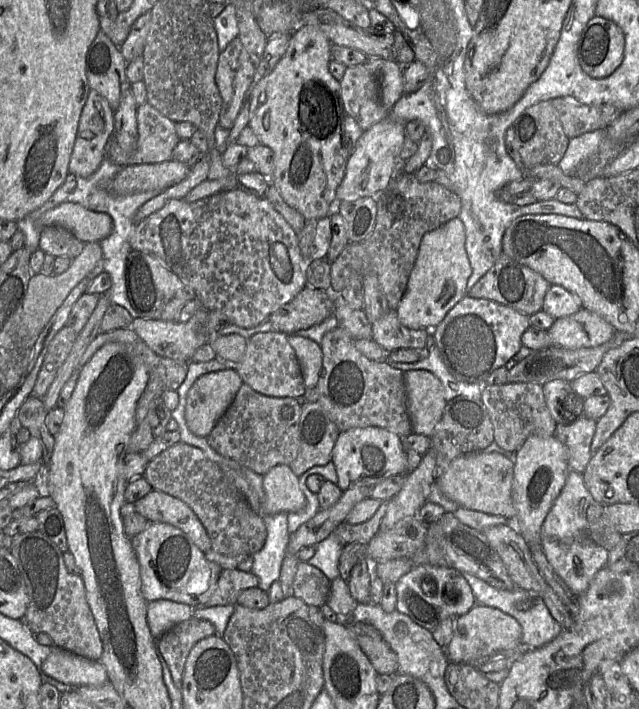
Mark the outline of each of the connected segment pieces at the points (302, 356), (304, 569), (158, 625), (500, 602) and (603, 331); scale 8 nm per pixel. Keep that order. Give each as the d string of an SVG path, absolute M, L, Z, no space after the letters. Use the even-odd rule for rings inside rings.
M299 335L288 336L288 343L296 353L305 387L315 388L323 365L323 352L320 345Z
M300 561L293 582L293 597L307 606L320 607L326 604L331 581L318 568Z
M160 599L147 604L147 624L158 639L176 624L192 617L194 608L188 604Z
M466 572L461 573L469 583L477 600L477 604L498 608L517 620L522 629L521 642L523 644L527 644L533 648L542 647L555 639L565 629L552 617L541 598L532 596L532 594L520 588L515 588L510 591L499 590L479 577Z
M582 308L571 316L556 319L547 332L552 346L579 349L610 341L616 330L598 314Z

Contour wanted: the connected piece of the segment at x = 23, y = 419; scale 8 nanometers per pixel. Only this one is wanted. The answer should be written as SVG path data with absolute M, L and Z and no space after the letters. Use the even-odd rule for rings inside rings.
M29 396L19 408L16 421L21 428L29 430L31 437L35 437L42 444L42 460L44 467L50 466L50 459L54 451L55 437L46 425L47 410L42 399Z

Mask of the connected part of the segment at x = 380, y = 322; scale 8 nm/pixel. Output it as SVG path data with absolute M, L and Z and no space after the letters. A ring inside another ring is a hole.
M394 310L372 323L372 340L387 353L400 348L423 350L427 337L426 329L404 326Z

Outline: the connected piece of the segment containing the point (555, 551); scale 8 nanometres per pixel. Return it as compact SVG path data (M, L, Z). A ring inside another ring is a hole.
M569 469L566 483L547 514L540 536L540 544L547 562L572 593L579 597L588 589L601 563L607 563L610 551L597 545L588 536L586 511L595 500L584 483L582 474Z

